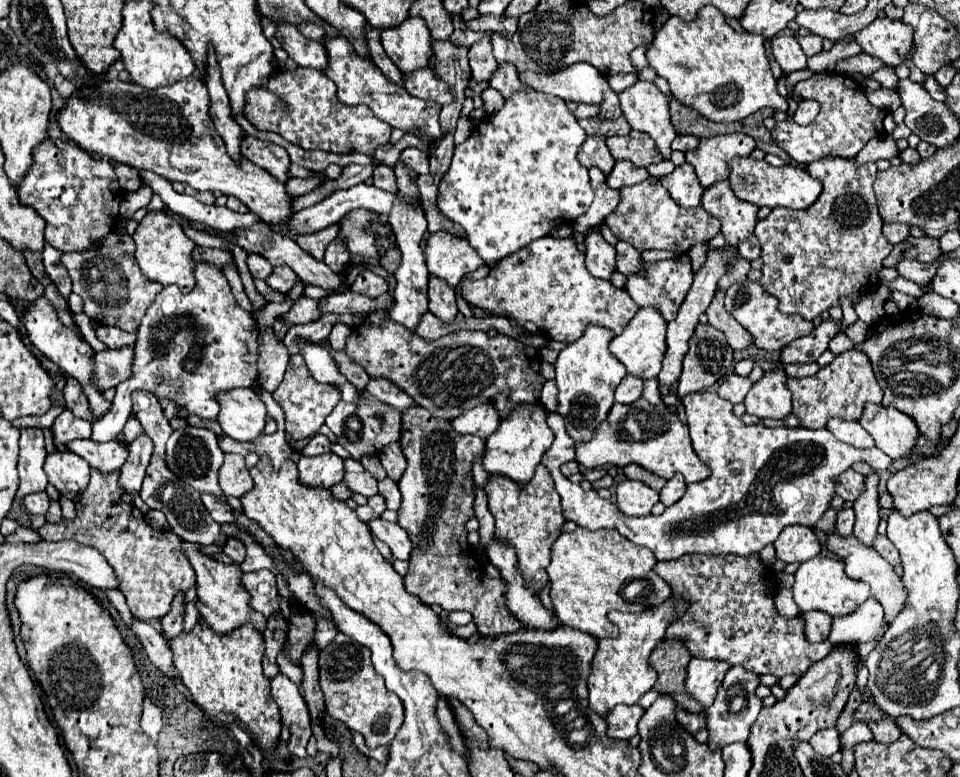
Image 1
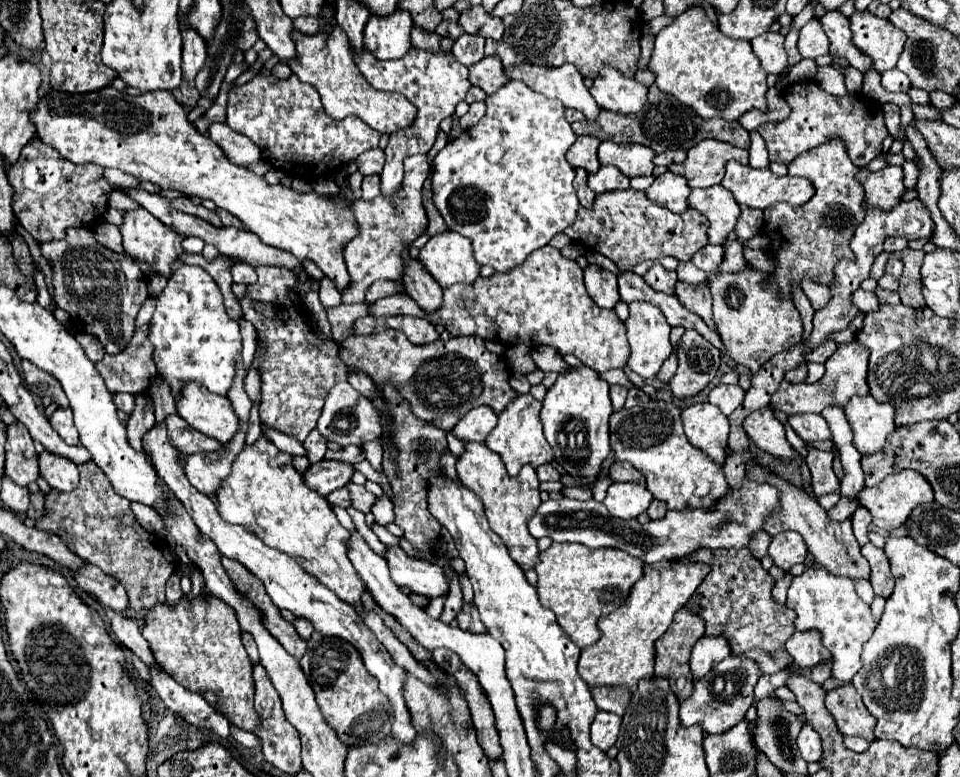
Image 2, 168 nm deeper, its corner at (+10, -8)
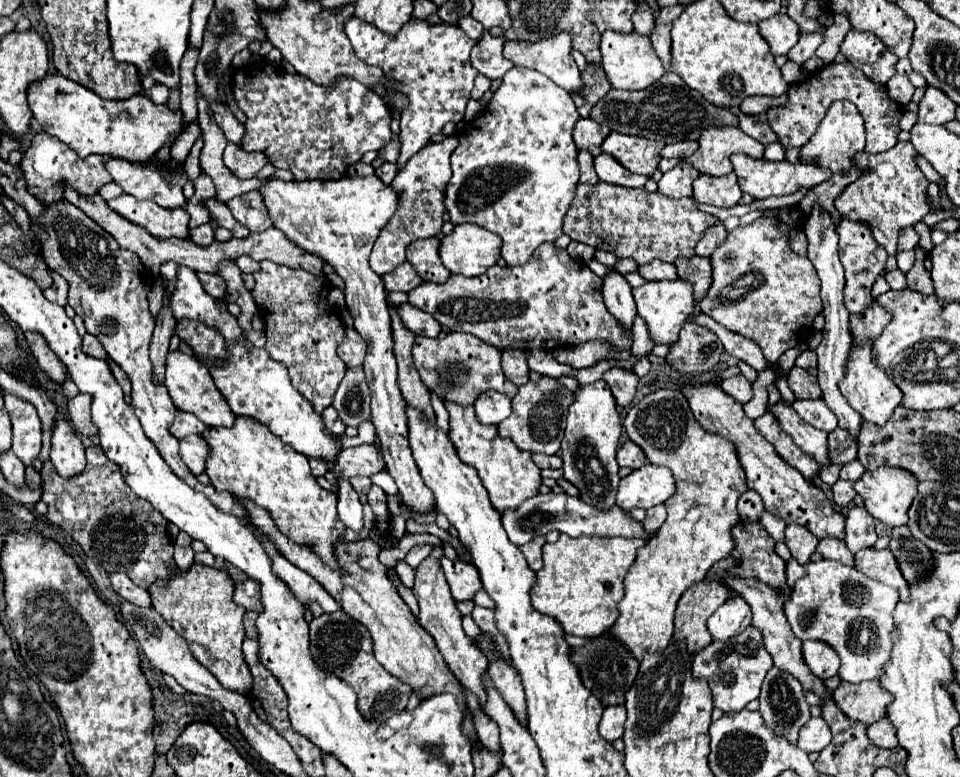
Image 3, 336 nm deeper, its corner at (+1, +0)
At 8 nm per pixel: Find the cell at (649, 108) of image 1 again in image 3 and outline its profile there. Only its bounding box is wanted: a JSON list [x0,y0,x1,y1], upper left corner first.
[601,31,665,91]

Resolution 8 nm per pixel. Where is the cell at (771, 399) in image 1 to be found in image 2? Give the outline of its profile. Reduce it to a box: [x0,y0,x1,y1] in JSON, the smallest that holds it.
[744,407,796,461]

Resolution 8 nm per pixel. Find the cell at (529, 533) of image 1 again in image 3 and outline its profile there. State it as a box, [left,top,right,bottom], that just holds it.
[445,403,541,513]

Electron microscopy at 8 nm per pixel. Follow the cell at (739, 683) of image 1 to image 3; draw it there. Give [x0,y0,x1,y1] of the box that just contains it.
[693,627,773,713]

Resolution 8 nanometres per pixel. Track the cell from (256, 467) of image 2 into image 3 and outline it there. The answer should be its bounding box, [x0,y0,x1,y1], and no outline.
[201,417,345,569]

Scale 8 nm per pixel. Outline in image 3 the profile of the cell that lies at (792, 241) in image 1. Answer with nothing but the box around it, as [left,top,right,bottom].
[799,101,865,223]

